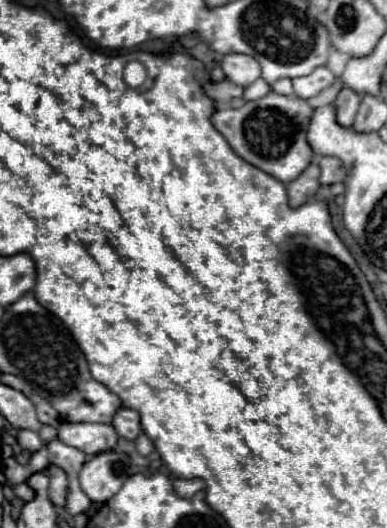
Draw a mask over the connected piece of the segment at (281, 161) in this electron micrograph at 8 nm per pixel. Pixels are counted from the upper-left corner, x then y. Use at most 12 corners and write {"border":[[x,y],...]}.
{"border":[[269,93],[217,109],[241,159],[281,183],[315,153],[307,99]]}

